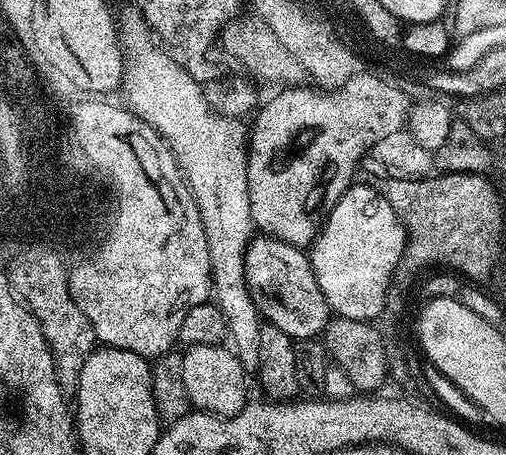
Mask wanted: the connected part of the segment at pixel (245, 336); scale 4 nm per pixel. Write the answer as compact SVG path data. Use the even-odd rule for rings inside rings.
M140 40L125 53L120 92L126 95L125 107L151 124L178 159L204 222L213 299L226 316L234 355L243 368L254 370L258 366L260 317L244 274L244 254L256 232L248 198L248 128L241 119L215 112L206 101L203 85L151 40Z

